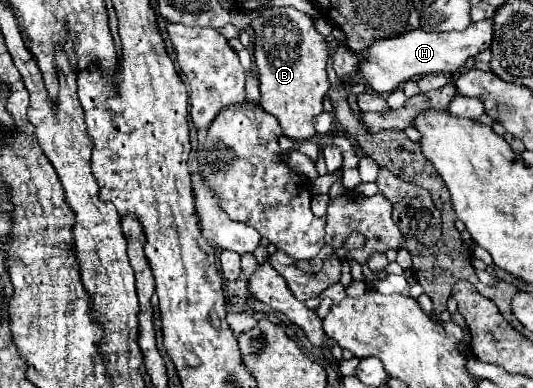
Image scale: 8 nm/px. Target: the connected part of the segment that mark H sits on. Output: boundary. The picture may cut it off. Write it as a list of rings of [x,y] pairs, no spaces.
[[[481,20],[471,24],[469,28],[461,32],[423,32],[423,30],[413,30],[405,32],[395,38],[379,40],[373,42],[369,48],[369,62],[359,64],[359,72],[363,78],[369,82],[369,86],[377,94],[391,94],[393,90],[399,88],[399,84],[415,78],[415,76],[425,76],[425,74],[455,74],[459,72],[469,58],[475,58],[479,52],[489,50],[493,42],[493,20]]]

